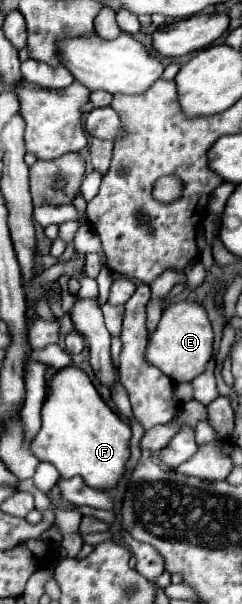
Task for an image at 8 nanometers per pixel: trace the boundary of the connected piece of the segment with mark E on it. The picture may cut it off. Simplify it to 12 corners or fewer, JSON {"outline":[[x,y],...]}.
{"outline":[[193,300],[169,304],[145,360],[191,382],[213,356],[213,330]]}

